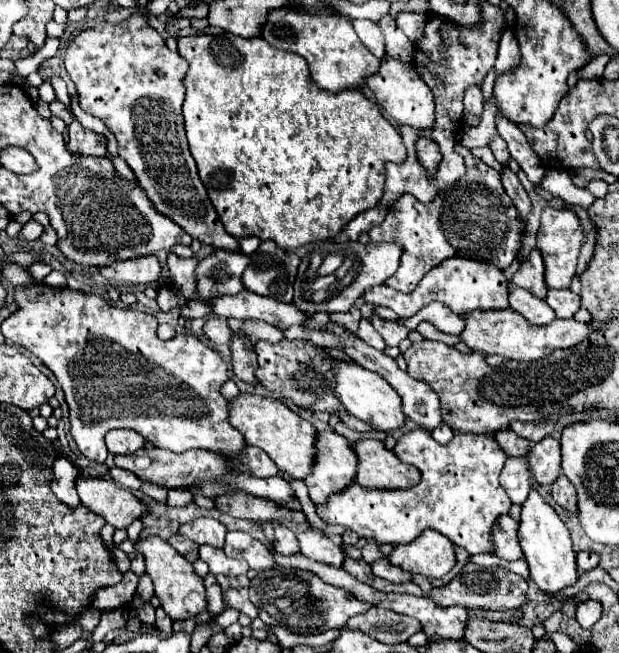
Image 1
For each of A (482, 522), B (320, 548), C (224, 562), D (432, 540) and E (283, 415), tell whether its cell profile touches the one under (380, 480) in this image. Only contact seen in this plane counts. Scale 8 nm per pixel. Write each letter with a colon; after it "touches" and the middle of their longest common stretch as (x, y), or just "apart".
A: touches (394, 488)
B: apart
C: apart
D: apart
E: apart

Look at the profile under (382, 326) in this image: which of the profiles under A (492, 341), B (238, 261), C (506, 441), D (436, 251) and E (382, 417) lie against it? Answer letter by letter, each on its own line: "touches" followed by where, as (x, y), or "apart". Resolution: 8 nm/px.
A: apart
B: apart
C: apart
D: apart
E: apart

